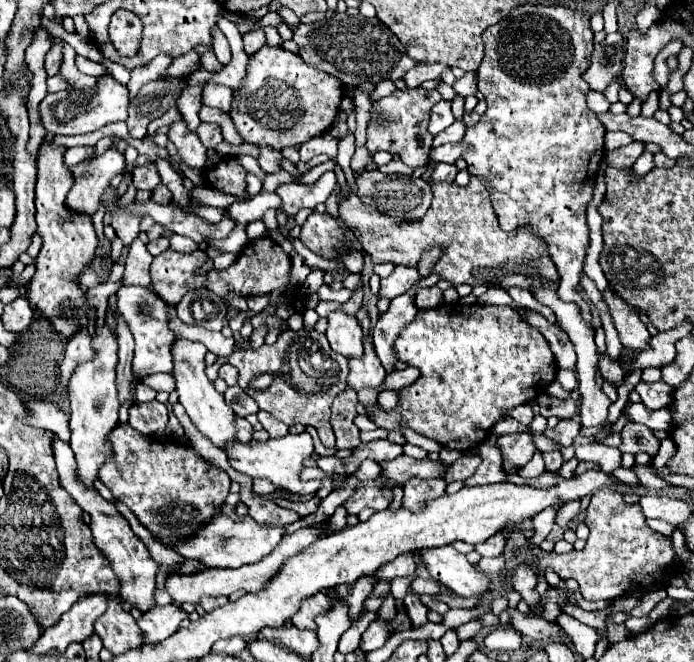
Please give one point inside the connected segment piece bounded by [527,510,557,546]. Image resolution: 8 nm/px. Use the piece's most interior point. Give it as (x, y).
(543, 523)

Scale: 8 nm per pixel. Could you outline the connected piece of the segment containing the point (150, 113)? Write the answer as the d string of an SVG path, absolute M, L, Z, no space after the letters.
M189 74L181 76L179 80L181 80L179 84L165 82L163 78L151 80L129 102L129 108L127 108L129 116L127 116L125 124L129 128L131 138L145 138L149 122L155 118L161 118L169 108L173 108L177 104L177 98L181 96L183 88L187 86Z

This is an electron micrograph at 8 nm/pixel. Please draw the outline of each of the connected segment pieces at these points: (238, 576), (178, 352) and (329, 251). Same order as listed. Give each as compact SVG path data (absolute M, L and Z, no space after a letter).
M339 506L335 510L335 514L329 518L329 526L321 526L321 530L297 530L295 534L289 534L285 536L275 548L273 552L263 558L261 562L255 562L253 566L241 566L237 570L203 570L203 572L197 572L197 574L171 574L169 580L167 580L167 592L171 594L173 602L181 604L181 602L199 602L199 598L203 594L209 594L209 596L229 596L237 590L247 590L247 592L253 592L253 590L261 590L261 586L265 586L265 582L269 582L269 578L273 578L273 574L277 572L277 566L281 566L281 562L285 562L285 558L291 558L293 554L297 554L297 550L303 550L305 546L309 546L309 542L315 542L317 538L321 538L323 532L337 532L341 528L345 528L345 520L347 520L347 510L343 506Z
M177 338L171 346L173 354L173 376L177 380L177 392L179 392L179 402L183 404L185 412L189 418L197 424L197 428L217 446L223 448L229 438L235 438L233 430L233 418L235 412L225 404L223 396L213 388L209 378L205 376L205 354L207 348L199 342L189 342L185 338Z
M319 212L309 214L307 222L301 227L300 240L323 258L335 258L341 248L349 246L339 222L333 216Z

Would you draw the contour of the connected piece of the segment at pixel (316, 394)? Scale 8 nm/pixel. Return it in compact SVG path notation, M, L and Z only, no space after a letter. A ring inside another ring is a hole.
M315 330L305 332L283 332L279 334L277 342L267 346L263 344L257 350L235 350L231 356L227 356L227 362L233 364L239 372L239 386L259 404L261 410L273 414L277 420L285 422L287 426L301 422L305 426L313 426L319 432L319 438L323 446L333 448L335 436L333 428L329 424L331 416L331 402L333 398L347 388L347 358L341 354L333 354L325 334L319 334ZM295 374L295 386L289 384ZM261 376L273 376L271 384L259 386Z

